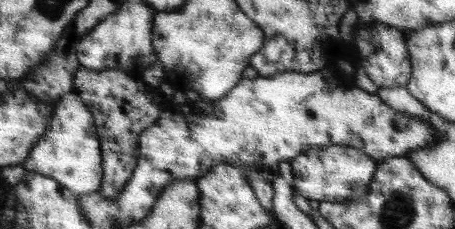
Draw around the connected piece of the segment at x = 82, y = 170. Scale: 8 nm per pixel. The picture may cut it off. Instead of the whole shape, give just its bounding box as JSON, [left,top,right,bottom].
[21,91,104,194]

